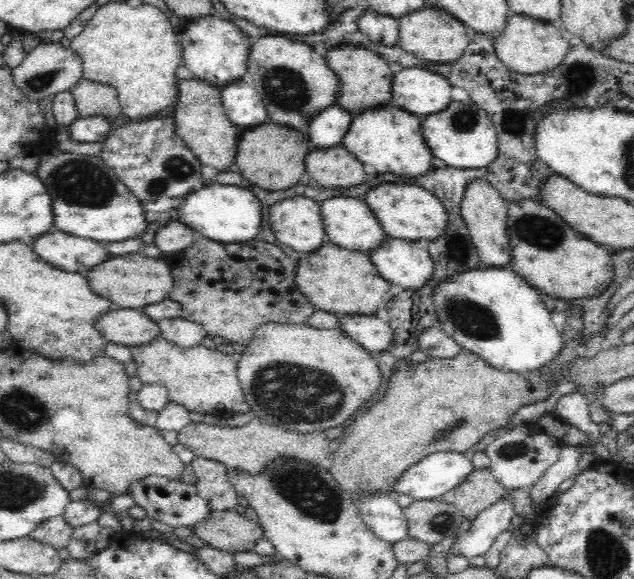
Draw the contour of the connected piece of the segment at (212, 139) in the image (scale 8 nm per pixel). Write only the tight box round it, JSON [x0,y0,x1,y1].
[172,78,241,172]

